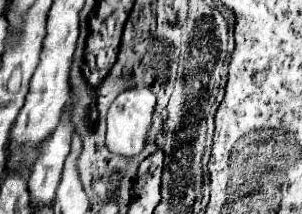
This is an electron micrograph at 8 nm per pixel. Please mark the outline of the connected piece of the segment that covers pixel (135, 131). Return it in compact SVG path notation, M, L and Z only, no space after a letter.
M134 88L134 90L122 92L114 100L106 116L106 148L116 156L124 156L124 158L138 156L144 150L146 136L152 128L154 106L156 106L156 98L148 88Z

